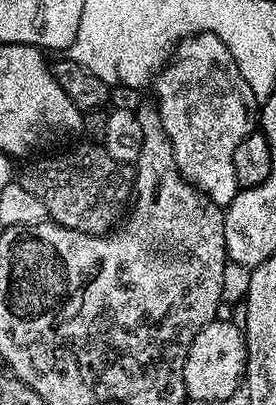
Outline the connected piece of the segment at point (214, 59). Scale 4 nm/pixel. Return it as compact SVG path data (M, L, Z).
M193 33L180 42L171 64L156 74L155 85L154 105L160 110L181 175L215 205L227 207L241 190L234 175L234 151L258 125L258 99L238 71L234 55L218 35Z

